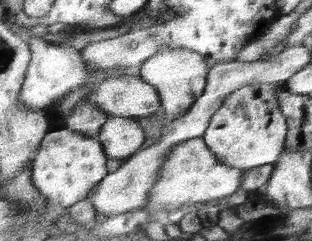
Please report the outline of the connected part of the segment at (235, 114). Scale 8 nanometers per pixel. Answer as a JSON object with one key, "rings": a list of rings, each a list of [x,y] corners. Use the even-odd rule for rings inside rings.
{"rings":[[[288,82],[250,84],[233,92],[215,114],[204,140],[218,158],[233,168],[251,170],[279,163],[288,146],[288,117],[280,101]]]}

